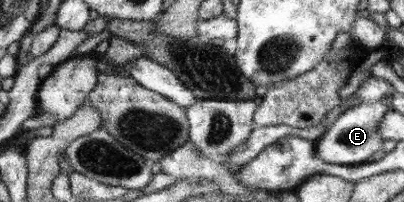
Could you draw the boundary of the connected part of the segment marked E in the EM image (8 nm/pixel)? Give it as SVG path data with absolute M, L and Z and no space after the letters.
M380 100L360 103L342 112L329 129L326 129L324 135L315 142L318 158L341 165L356 165L370 161L373 154L383 150L385 140L378 132L378 125L382 123L388 110L388 106Z

